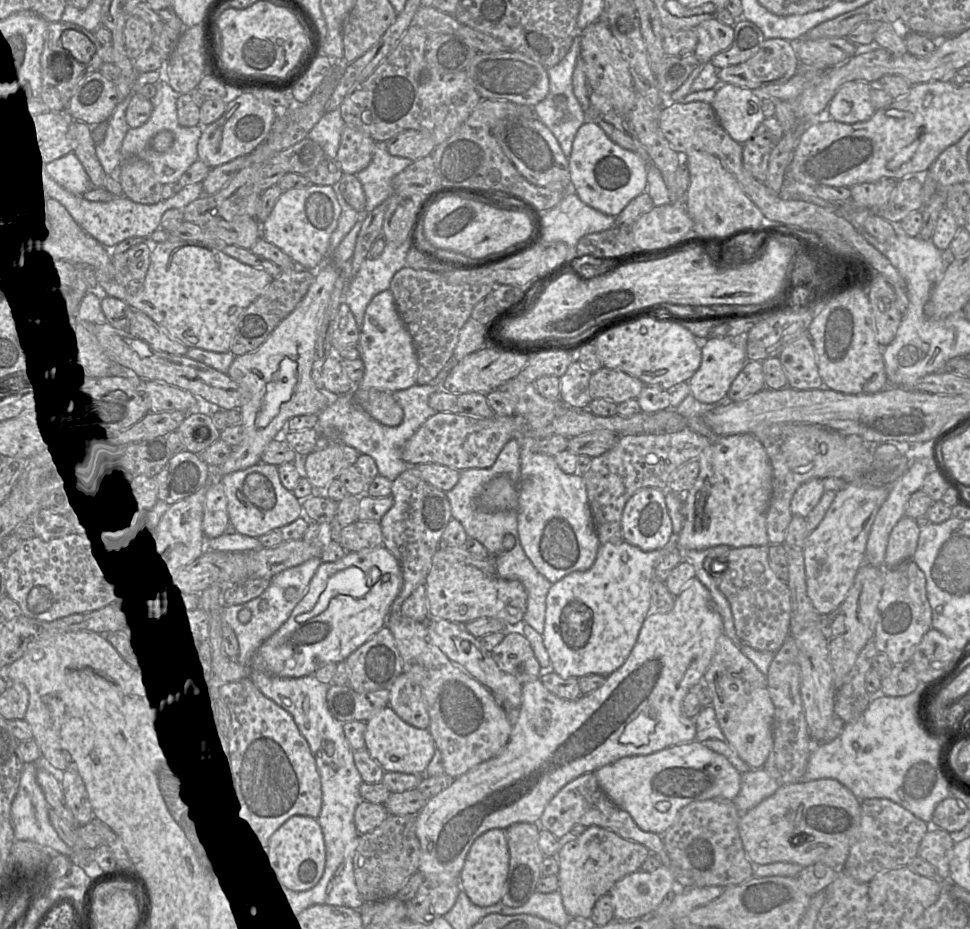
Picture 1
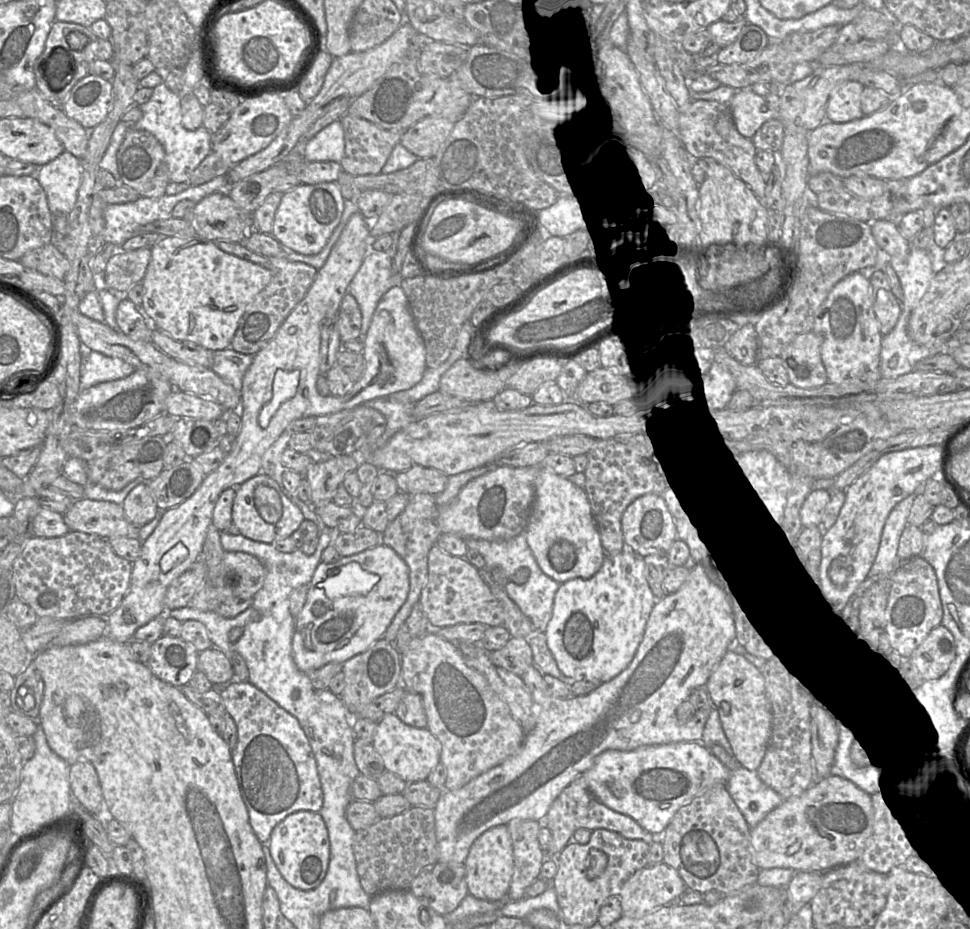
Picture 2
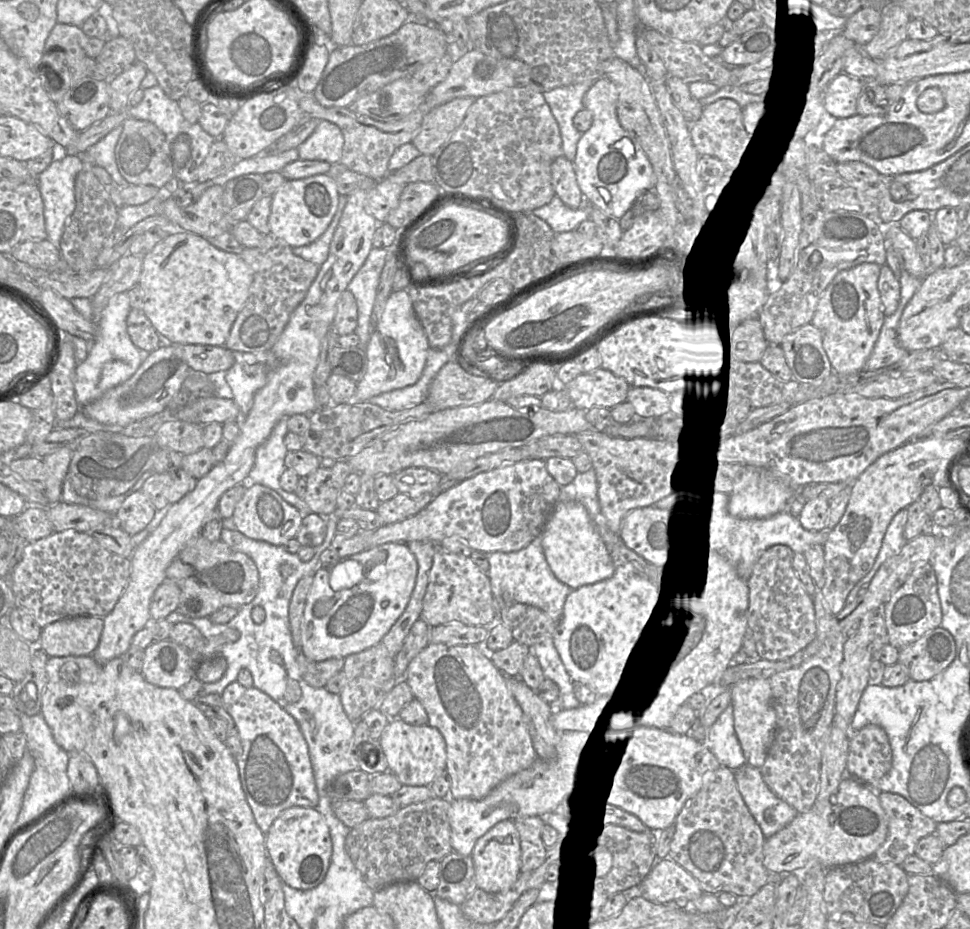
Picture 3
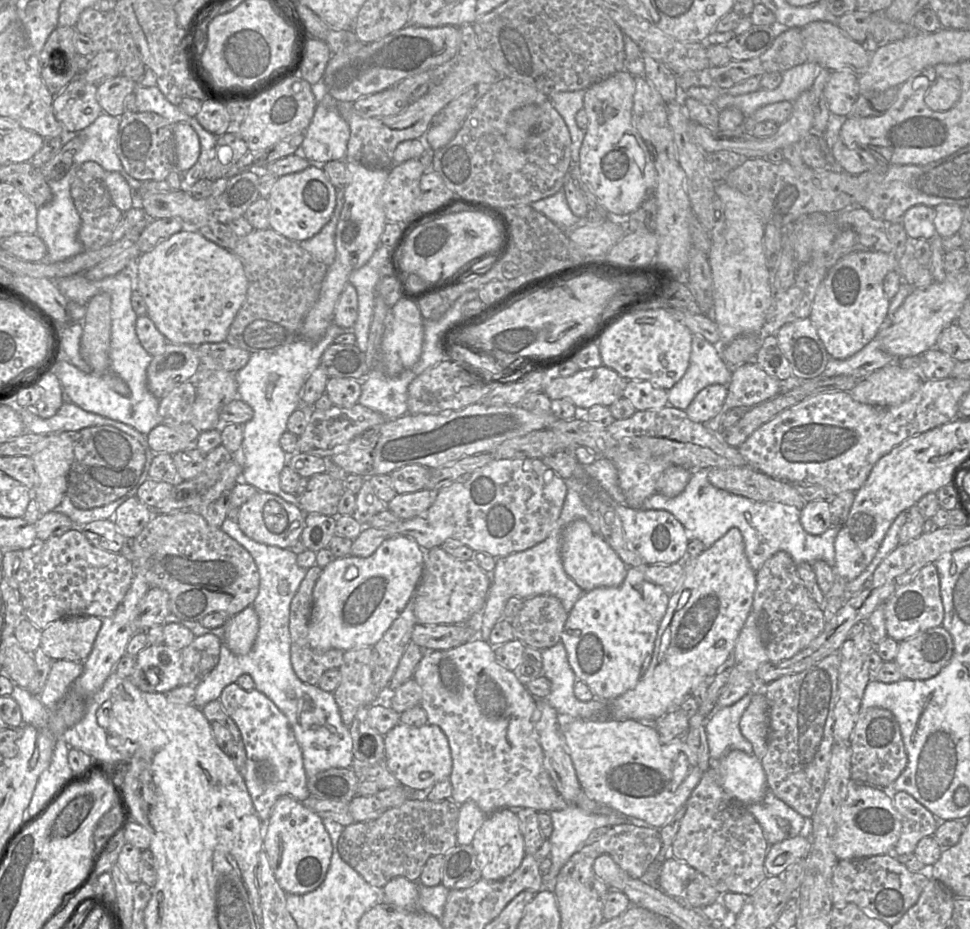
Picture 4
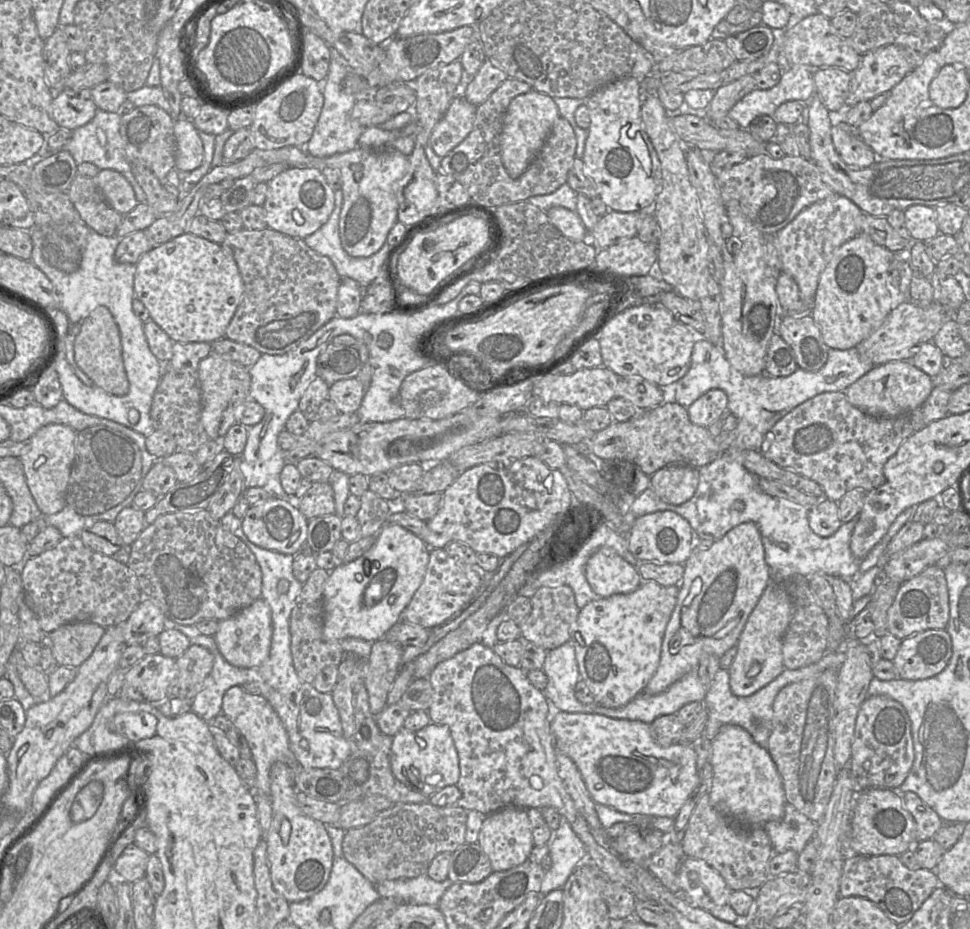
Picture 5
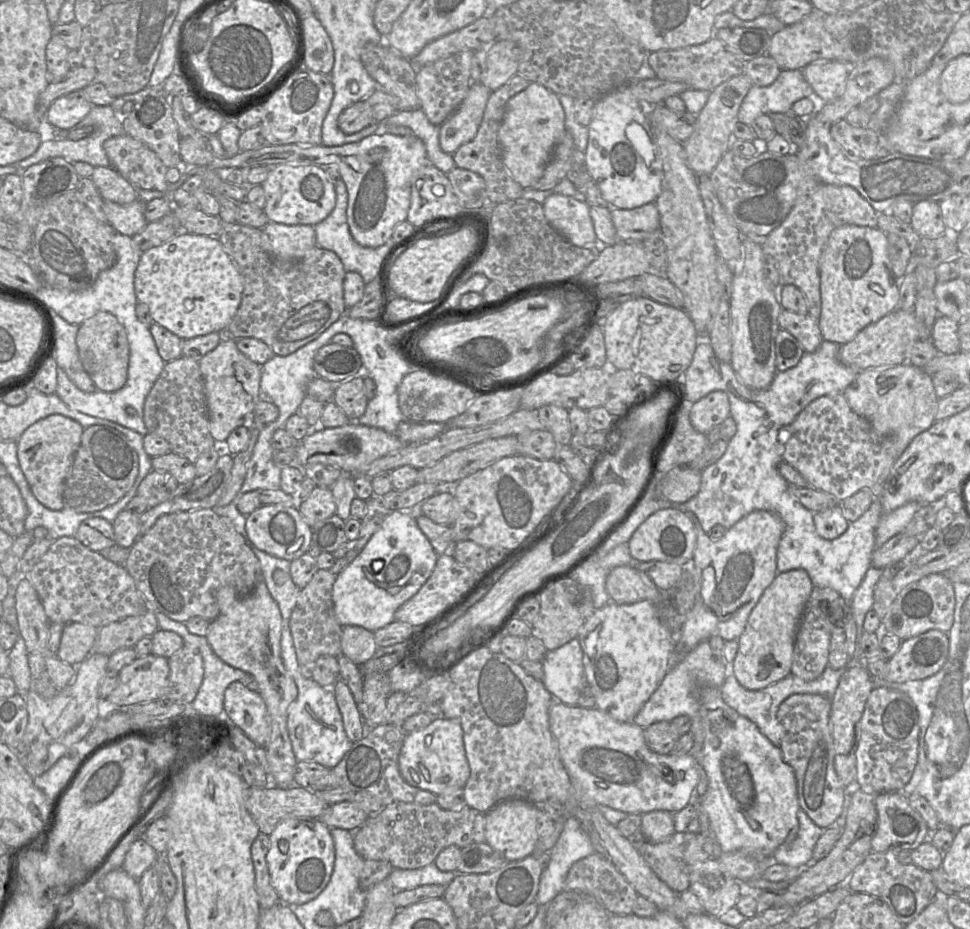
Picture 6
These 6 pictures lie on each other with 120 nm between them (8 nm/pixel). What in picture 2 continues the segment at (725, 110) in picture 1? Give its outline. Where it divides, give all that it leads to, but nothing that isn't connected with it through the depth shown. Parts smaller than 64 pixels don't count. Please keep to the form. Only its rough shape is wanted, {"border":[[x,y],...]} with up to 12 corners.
{"border":[[738,90],[728,106],[737,131],[752,139],[778,118],[764,97]]}

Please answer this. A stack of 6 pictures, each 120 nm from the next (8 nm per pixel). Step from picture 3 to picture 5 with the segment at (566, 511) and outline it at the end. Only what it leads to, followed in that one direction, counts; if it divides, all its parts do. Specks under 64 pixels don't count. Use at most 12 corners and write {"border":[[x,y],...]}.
{"border":[[608,547],[585,577],[599,597],[633,592],[638,569]]}

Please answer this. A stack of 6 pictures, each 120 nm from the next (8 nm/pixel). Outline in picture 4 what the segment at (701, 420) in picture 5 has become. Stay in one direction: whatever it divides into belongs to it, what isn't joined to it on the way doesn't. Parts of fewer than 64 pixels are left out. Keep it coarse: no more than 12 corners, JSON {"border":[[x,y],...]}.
{"border":[[709,385],[685,412],[704,424],[720,412],[727,386]]}

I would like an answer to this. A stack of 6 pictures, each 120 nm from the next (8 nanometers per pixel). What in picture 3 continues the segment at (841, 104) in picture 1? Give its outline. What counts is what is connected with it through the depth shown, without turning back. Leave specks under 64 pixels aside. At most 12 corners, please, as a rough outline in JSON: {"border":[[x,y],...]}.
{"border":[[837,74],[823,96],[823,113],[856,115],[862,82]]}

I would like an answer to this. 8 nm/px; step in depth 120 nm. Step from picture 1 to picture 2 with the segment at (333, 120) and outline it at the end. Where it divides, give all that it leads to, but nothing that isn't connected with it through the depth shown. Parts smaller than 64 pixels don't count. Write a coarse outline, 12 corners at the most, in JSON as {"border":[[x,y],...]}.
{"border":[[340,120],[298,144],[307,162],[340,162]]}

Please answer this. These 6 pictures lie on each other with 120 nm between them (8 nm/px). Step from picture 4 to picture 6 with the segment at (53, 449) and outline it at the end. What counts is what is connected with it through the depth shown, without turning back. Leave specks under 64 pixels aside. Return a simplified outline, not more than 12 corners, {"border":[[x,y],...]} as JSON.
{"border":[[51,414],[17,439],[17,458],[46,508],[64,484],[84,430]]}

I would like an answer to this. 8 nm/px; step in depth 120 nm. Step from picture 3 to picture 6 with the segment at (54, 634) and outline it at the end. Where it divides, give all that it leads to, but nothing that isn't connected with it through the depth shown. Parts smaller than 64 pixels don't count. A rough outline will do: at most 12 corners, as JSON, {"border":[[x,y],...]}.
{"border":[[66,624],[57,657],[78,666],[92,652],[98,629]]}

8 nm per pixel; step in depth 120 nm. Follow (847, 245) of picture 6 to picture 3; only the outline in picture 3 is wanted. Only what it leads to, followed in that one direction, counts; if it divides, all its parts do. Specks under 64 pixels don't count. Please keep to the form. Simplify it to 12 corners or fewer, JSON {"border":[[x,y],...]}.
{"border":[[880,269],[839,272],[810,323],[834,373],[860,372],[885,319]]}

